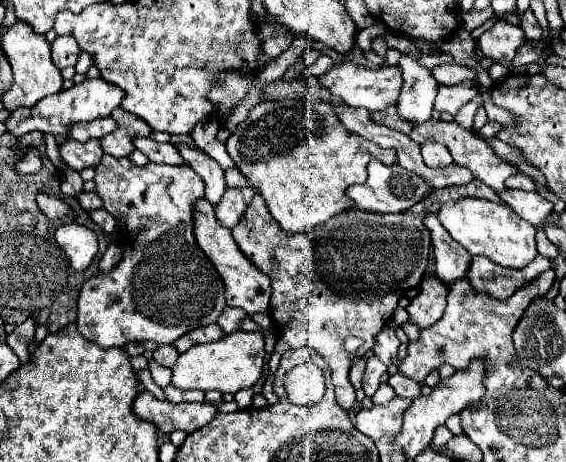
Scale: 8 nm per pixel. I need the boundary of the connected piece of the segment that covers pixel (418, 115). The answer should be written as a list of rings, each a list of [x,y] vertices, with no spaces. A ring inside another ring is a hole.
[[[402,54],[398,60],[402,70],[402,92],[398,98],[400,116],[412,122],[424,122],[434,112],[434,98],[438,82],[432,78],[432,70],[422,66],[414,54]]]

